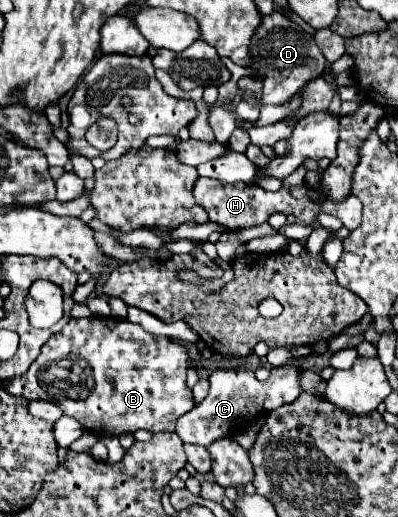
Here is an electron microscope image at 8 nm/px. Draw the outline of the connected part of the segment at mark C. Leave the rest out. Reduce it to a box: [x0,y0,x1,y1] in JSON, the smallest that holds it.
[175,367,301,447]

